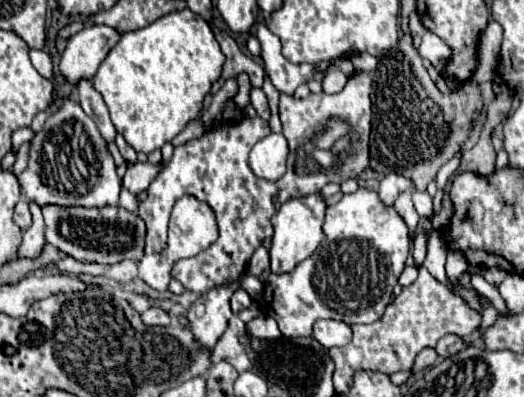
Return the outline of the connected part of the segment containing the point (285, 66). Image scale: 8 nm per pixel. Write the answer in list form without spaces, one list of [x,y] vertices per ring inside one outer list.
[[[260,25],[258,27],[258,41],[262,45],[262,61],[264,61],[264,69],[272,81],[272,85],[284,93],[284,95],[294,95],[296,87],[306,83],[308,79],[316,77],[322,79],[324,73],[316,71],[314,65],[308,63],[290,63],[282,51],[280,51],[280,39],[266,27]]]

